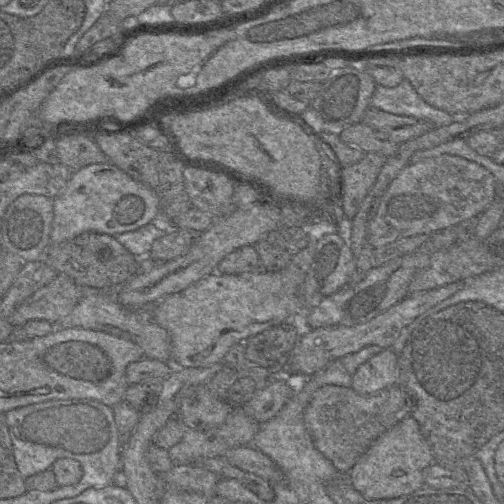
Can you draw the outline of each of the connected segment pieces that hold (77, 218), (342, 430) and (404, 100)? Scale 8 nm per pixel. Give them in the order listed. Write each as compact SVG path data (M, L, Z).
M110 161L90 164L83 168L75 170L70 180L68 181L66 187L63 189L63 191L56 198L53 199L53 204L54 204L54 218L52 222L52 232L50 235L50 243L53 244L73 239L84 232L96 232L100 234L108 234L111 236L115 236L121 233L139 229L149 223L154 223L158 228L166 228L166 233L170 229L175 229L172 221L164 220L163 217L160 216L160 200L157 194L148 186L133 179L130 175L128 175L126 172L124 172L123 170L112 164Z
M398 383L371 395L358 394L352 387L324 385L313 393L304 411L304 422L317 450L340 474L347 474L374 441L411 415L412 409L412 396Z
M405 79L395 87L376 85L370 107L394 115L420 119L432 124L433 128L448 126L456 121L456 116L423 100Z

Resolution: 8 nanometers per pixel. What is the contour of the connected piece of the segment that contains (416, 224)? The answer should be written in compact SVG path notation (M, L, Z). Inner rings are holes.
M444 154L407 164L390 183L375 216L368 225L367 238L376 249L401 238L433 234L470 218L477 218L496 197L493 174L481 165L459 156Z

